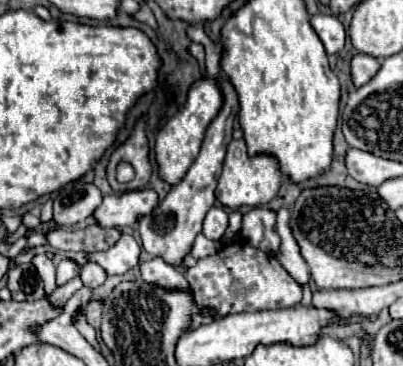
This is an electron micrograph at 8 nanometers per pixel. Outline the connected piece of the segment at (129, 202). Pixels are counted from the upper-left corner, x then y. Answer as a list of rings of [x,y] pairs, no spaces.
[[[151,188],[131,190],[117,196],[105,196],[95,210],[97,224],[103,228],[125,228],[147,216],[159,204],[159,196]]]

